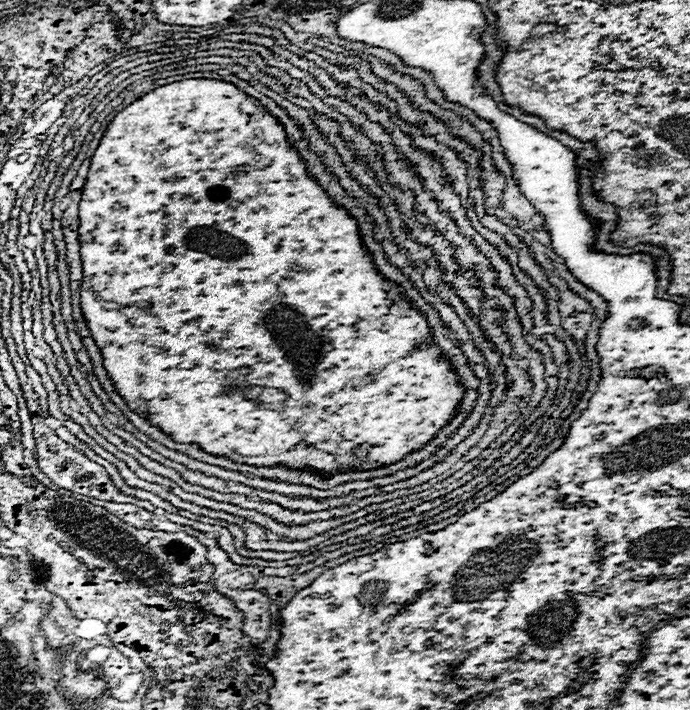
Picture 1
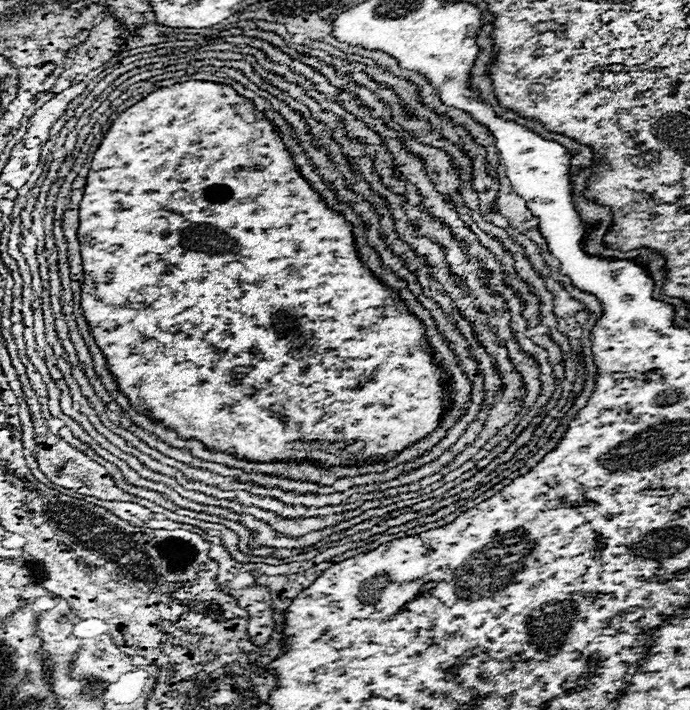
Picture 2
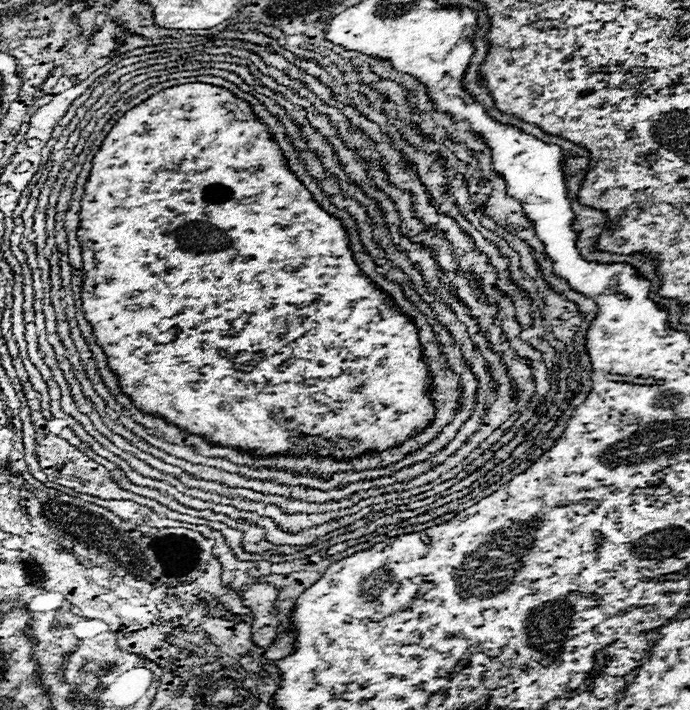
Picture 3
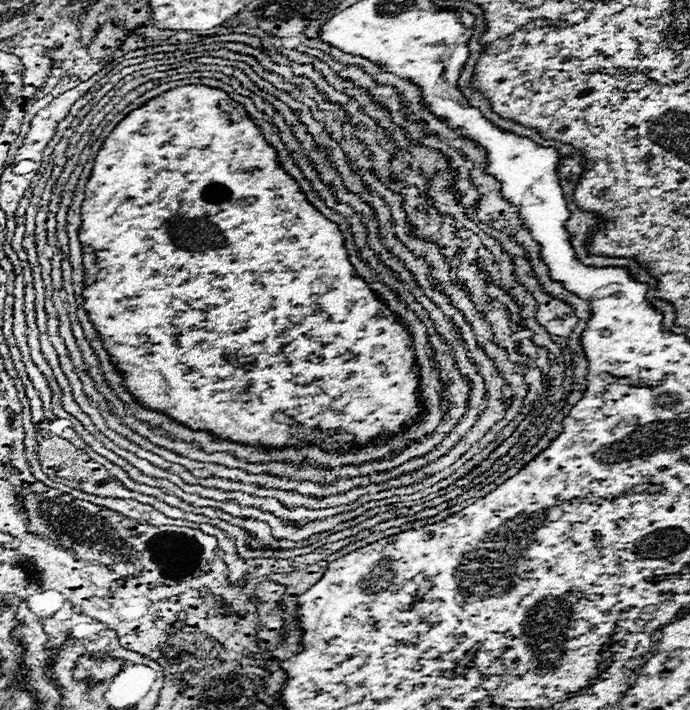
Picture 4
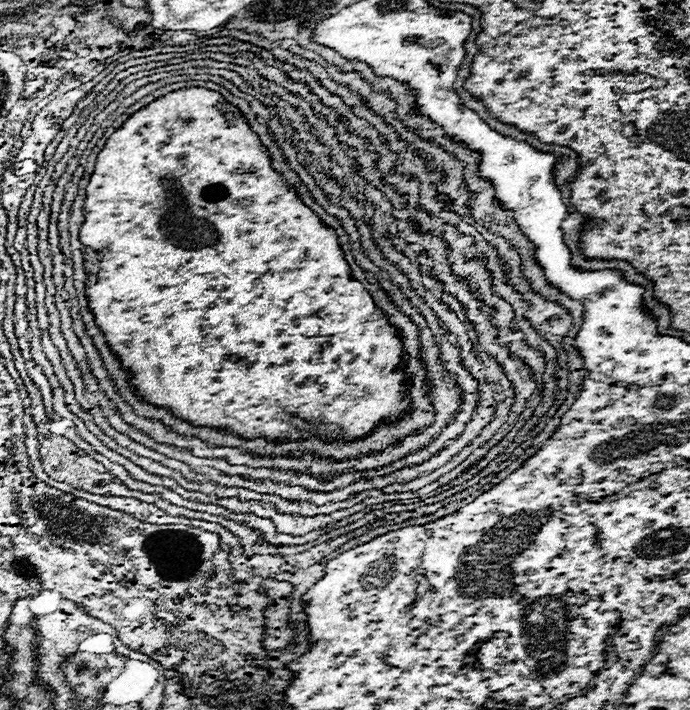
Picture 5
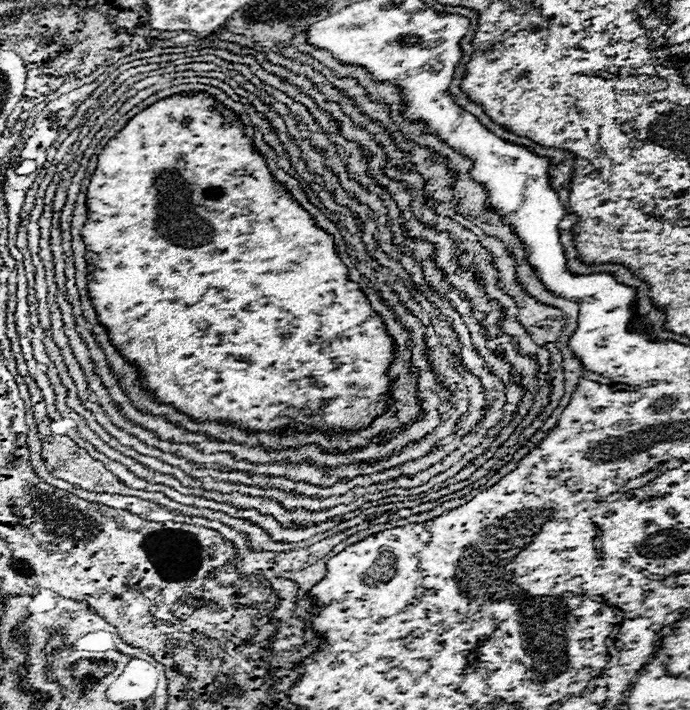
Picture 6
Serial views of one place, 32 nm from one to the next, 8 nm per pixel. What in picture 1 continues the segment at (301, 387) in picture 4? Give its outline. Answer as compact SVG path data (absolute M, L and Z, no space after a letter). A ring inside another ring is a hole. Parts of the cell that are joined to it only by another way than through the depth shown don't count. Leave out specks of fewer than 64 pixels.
M218 80L174 82L144 94L118 112L92 156L80 202L78 240L84 266L80 288L82 310L104 356L104 368L128 406L136 414L146 416L152 426L160 426L166 434L172 434L176 442L198 442L204 452L228 456L234 462L254 466L308 466L330 474L336 470L364 470L398 462L404 454L432 440L454 418L462 388L448 358L442 358L440 348L432 344L426 318L410 306L400 286L390 284L372 268L370 256L360 244L356 220L348 218L346 210L336 208L324 190L306 176L298 154L288 148L282 126L234 84ZM243 165L266 168L248 174L246 170L238 170Z

